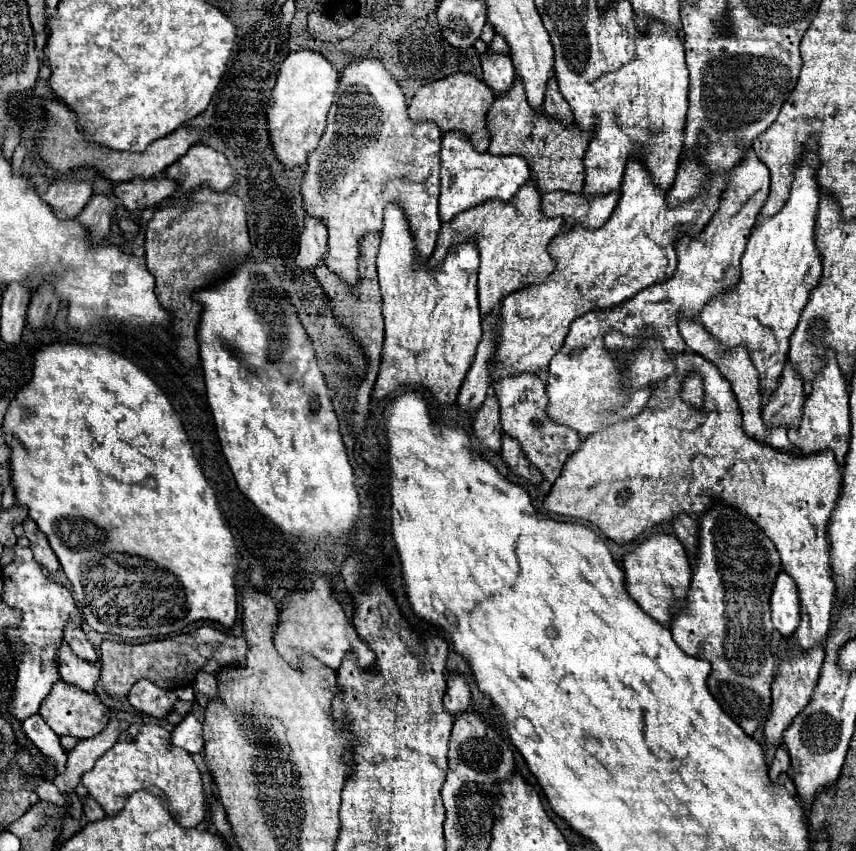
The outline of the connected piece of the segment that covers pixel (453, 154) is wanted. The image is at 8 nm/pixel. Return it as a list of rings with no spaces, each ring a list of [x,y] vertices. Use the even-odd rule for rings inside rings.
[[[449,132],[441,144],[441,196],[439,216],[443,222],[453,220],[459,212],[465,212],[487,200],[503,200],[511,204],[523,184],[531,178],[529,166],[521,156],[491,156],[489,152],[475,152],[471,140],[461,132]]]

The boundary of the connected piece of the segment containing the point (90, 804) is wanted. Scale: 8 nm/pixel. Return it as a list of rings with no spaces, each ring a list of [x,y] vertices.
[[[87,796],[87,798],[85,798],[83,812],[85,812],[85,816],[87,816],[87,820],[89,820],[89,822],[97,822],[97,820],[105,818],[105,812],[101,810],[101,806],[99,806],[91,796]]]

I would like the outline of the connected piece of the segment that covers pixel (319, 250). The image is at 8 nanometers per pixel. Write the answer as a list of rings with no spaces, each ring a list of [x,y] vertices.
[[[305,216],[305,230],[299,240],[295,264],[305,272],[313,272],[317,264],[325,260],[325,254],[327,254],[327,228],[317,218]]]

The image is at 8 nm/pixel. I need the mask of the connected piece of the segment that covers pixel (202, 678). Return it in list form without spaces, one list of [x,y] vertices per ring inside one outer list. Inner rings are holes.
[[[197,672],[195,682],[193,682],[193,690],[195,690],[197,702],[201,706],[207,704],[207,698],[211,698],[211,696],[217,694],[217,680],[215,680],[215,676],[207,674],[207,672]]]

